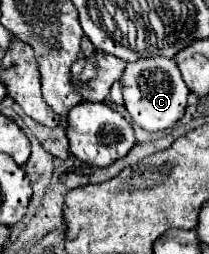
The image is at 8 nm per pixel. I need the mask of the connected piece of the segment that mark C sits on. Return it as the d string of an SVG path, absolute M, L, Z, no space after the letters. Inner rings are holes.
M151 57L151 59L127 63L119 83L121 83L123 99L125 99L125 109L129 111L131 119L145 131L165 131L173 127L185 115L189 89L183 83L173 57L171 59Z

